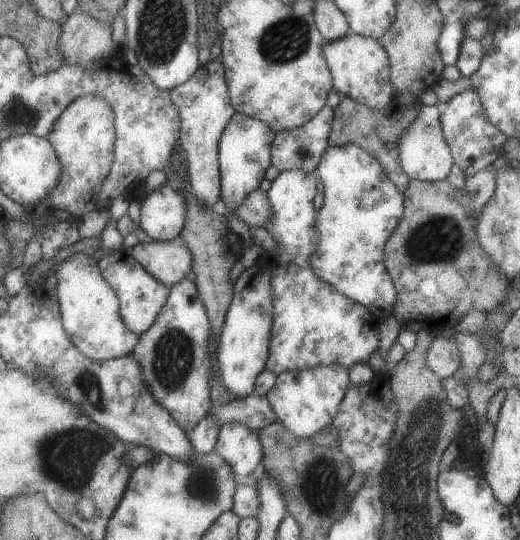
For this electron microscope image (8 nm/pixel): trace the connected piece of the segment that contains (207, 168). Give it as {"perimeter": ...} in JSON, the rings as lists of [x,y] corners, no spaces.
{"perimeter":[[[222,57],[210,61],[189,81],[172,89],[172,98],[181,114],[182,128],[179,145],[187,152],[189,165],[189,183],[192,192],[207,210],[222,199],[222,173],[220,170],[220,143],[225,129],[236,114],[233,105],[225,64]]]}

